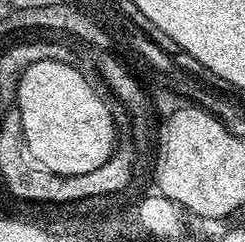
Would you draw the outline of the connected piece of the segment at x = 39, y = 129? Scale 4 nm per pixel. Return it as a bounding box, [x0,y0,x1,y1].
[17,61,117,174]

